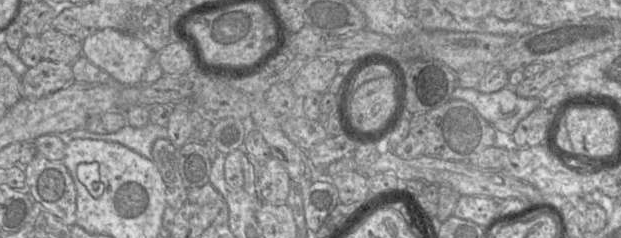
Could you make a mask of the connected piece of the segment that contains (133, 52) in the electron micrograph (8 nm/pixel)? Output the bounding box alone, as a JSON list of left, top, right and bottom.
[82,28,154,85]

